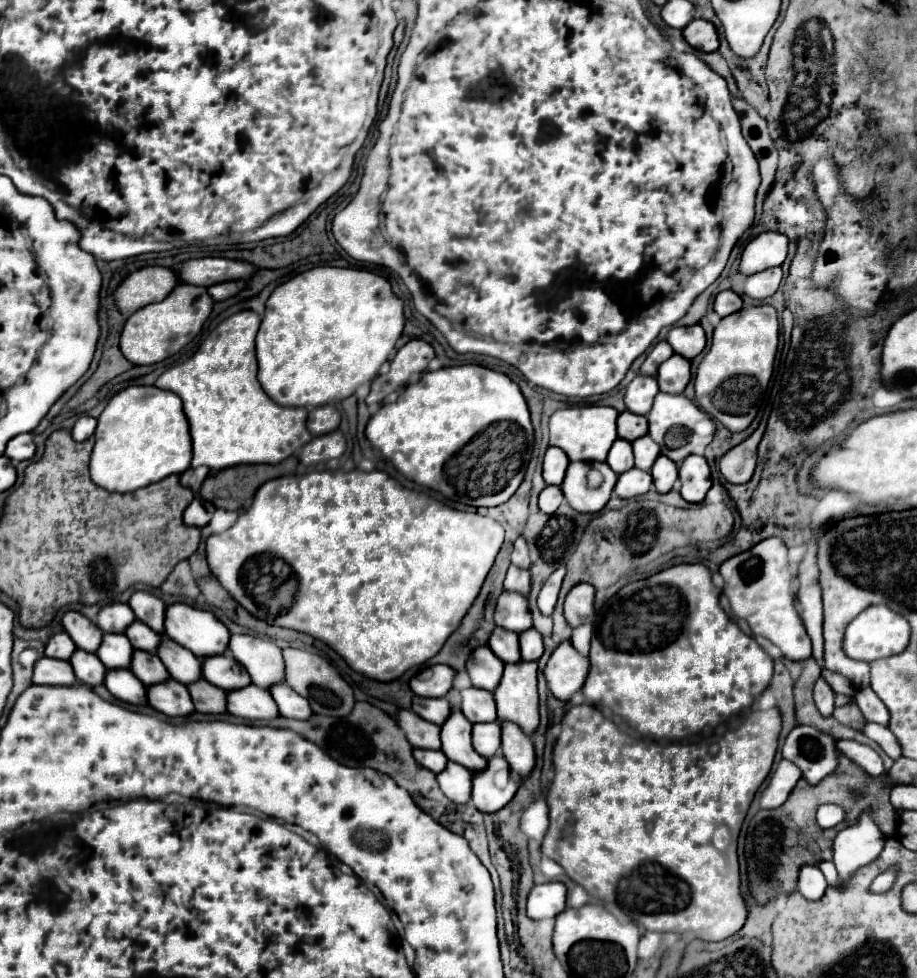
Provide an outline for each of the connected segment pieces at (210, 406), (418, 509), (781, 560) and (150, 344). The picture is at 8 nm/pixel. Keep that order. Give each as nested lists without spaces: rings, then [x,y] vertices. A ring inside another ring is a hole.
[[[242,310],[226,318],[208,334],[208,338],[200,344],[192,358],[170,368],[156,380],[158,388],[172,390],[184,402],[184,414],[190,422],[190,434],[194,444],[192,468],[208,466],[214,470],[222,470],[236,464],[278,464],[292,456],[298,448],[308,444],[308,440],[312,440],[306,428],[306,408],[284,408],[280,404],[274,404],[274,400],[262,392],[262,386],[256,378],[258,366],[254,354],[254,338],[258,326],[260,316],[252,310]]]
[[[312,470],[312,472],[306,472],[306,474],[290,474],[290,476],[280,476],[280,478],[264,482],[258,488],[258,492],[254,494],[254,500],[252,500],[250,508],[244,510],[238,516],[234,526],[228,528],[222,534],[214,534],[214,536],[208,538],[206,554],[208,554],[208,564],[212,568],[212,574],[220,580],[220,584],[224,584],[224,588],[228,588],[232,598],[238,604],[242,604],[250,614],[254,614],[256,618],[264,618],[266,622],[282,626],[282,628],[294,628],[294,630],[300,630],[300,632],[308,632],[308,634],[324,640],[326,644],[330,644],[350,664],[350,668],[354,668],[356,672],[360,672],[368,678],[380,680],[380,682],[390,682],[390,680],[396,680],[398,676],[402,676],[412,666],[420,666],[440,652],[446,638],[460,626],[464,614],[472,606],[472,600],[476,600],[476,596],[482,588],[482,582],[484,582],[488,570],[492,568],[494,558],[496,558],[502,542],[504,542],[504,528],[500,528],[500,524],[496,524],[496,520],[480,516],[476,512],[460,512],[460,510],[448,508],[446,504],[442,504],[434,498],[428,498],[424,494],[418,494],[414,490],[408,490],[408,488],[400,486],[386,472],[380,472],[380,470],[374,470],[374,472],[322,470],[322,472],[318,472],[318,470]],[[260,552],[272,552],[272,556],[280,556],[282,560],[288,560],[288,564],[292,564],[292,570],[298,578],[296,600],[286,614],[268,616],[266,610],[262,610],[254,600],[244,600],[244,596],[240,596],[238,570],[248,560],[248,556],[256,556]]]
[[[766,538],[750,550],[728,558],[720,566],[720,574],[724,576],[724,594],[728,594],[734,614],[750,624],[752,634],[768,638],[785,652],[785,658],[799,661],[799,652],[808,652],[808,658],[812,656],[812,642],[796,612],[796,596],[792,594],[794,574],[788,568],[786,552],[788,548],[780,538]]]
[[[178,284],[162,302],[148,304],[132,314],[120,334],[120,350],[126,360],[136,366],[156,364],[168,356],[182,350],[200,330],[212,312],[214,300],[208,296],[206,288],[196,288],[190,284]]]

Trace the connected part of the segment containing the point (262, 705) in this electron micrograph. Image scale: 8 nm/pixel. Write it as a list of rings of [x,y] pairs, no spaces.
[[[248,684],[248,688],[238,688],[226,694],[228,712],[248,720],[270,720],[278,716],[278,708],[268,690]]]

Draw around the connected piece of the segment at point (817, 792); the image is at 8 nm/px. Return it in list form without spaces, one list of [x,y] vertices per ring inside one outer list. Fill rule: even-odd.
[[[840,756],[840,766],[836,776],[826,776],[818,786],[810,786],[806,780],[800,780],[792,790],[786,804],[776,810],[760,810],[750,826],[748,826],[748,844],[746,844],[746,860],[748,860],[748,882],[750,894],[754,900],[764,906],[778,894],[790,894],[796,888],[798,872],[806,864],[820,864],[824,860],[832,860],[832,842],[840,830],[844,830],[860,812],[874,808],[878,812],[880,830],[886,836],[892,836],[898,826],[896,810],[888,804],[890,788],[886,786],[886,776],[870,778],[866,776],[854,762],[846,756]],[[822,804],[838,804],[846,810],[846,822],[824,830],[816,822],[816,810]]]

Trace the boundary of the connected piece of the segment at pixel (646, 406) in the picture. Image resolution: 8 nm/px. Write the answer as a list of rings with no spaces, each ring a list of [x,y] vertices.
[[[638,374],[626,388],[624,404],[634,414],[646,414],[652,408],[654,396],[658,394],[658,382],[654,376]]]

